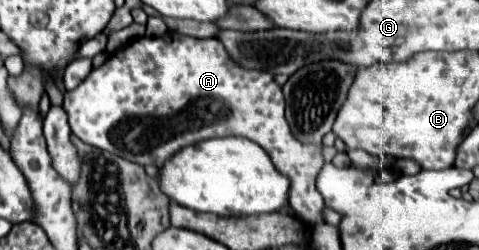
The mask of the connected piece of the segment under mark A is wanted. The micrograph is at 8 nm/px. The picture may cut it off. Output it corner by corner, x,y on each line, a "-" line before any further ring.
178,32
158,38
136,38
132,44
128,44
128,48
120,48
100,68
94,68
78,88
66,92
64,110
68,112
72,132
82,142
92,144
100,150
114,152
140,166
162,166
164,160
178,152
182,146
190,146
200,140
216,136
248,138
264,148
280,174
286,174
290,178
290,206
294,212
312,226
322,224
320,212
324,208
324,200
316,190
316,176
324,164
322,146
302,144
290,134
288,122
284,118
282,88
266,72
242,70
226,54
224,46
216,38
192,38

